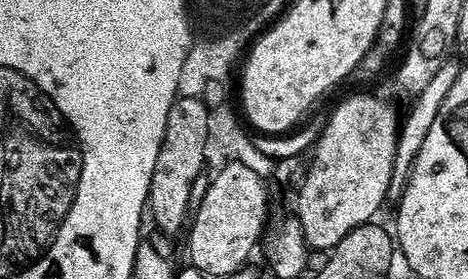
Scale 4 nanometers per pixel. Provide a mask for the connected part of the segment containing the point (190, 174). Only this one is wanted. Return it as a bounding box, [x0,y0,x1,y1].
[146,96,208,234]

